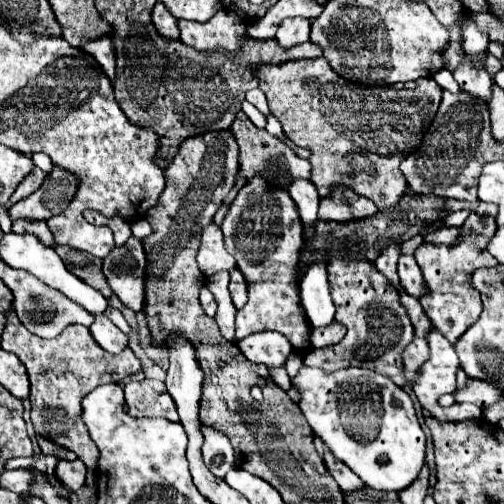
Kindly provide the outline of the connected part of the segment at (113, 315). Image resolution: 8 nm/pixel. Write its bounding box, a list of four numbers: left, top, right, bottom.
[104,305,132,335]

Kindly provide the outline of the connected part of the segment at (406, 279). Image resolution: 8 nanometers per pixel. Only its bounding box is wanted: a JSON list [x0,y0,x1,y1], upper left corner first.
[398,255,426,299]

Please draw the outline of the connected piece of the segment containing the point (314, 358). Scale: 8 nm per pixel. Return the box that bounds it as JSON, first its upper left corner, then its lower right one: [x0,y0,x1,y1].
[304,257,414,387]

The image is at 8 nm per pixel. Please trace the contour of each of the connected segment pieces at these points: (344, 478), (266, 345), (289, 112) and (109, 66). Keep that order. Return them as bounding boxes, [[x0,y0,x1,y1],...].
[[324,449,364,491],[236,331,292,367],[256,57,442,211],[82,39,114,79]]

